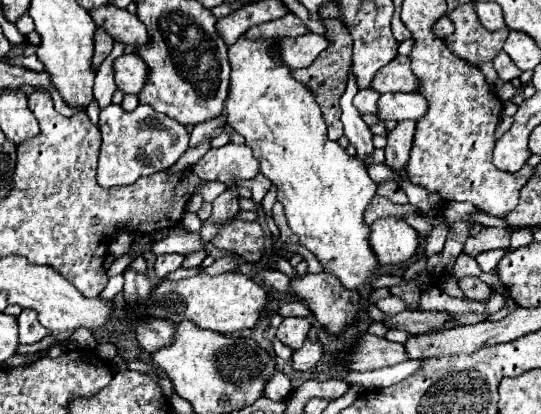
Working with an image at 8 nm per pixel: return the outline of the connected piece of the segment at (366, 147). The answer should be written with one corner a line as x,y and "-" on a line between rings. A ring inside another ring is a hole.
348,72
348,86
344,96
340,98
340,108
342,108
342,124
344,124
344,136
350,140
352,146
356,146
356,158
358,160
366,160
376,148
372,144
372,132
370,128
364,124
362,116
356,112
352,98
356,96
358,88
356,88
356,80
352,76
352,72

